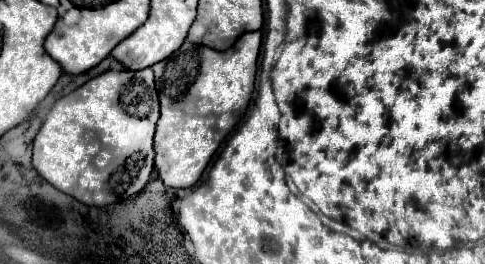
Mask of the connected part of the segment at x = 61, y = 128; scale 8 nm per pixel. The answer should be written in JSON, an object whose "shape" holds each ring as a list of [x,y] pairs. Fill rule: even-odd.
{"shape":[[[105,72],[89,80],[69,96],[61,98],[47,114],[33,140],[33,166],[55,188],[67,194],[101,188],[109,176],[125,164],[133,152],[151,152],[155,124],[159,120],[159,102],[153,118],[129,116],[119,102],[121,86],[131,72]],[[99,140],[99,142],[89,142]]]}

